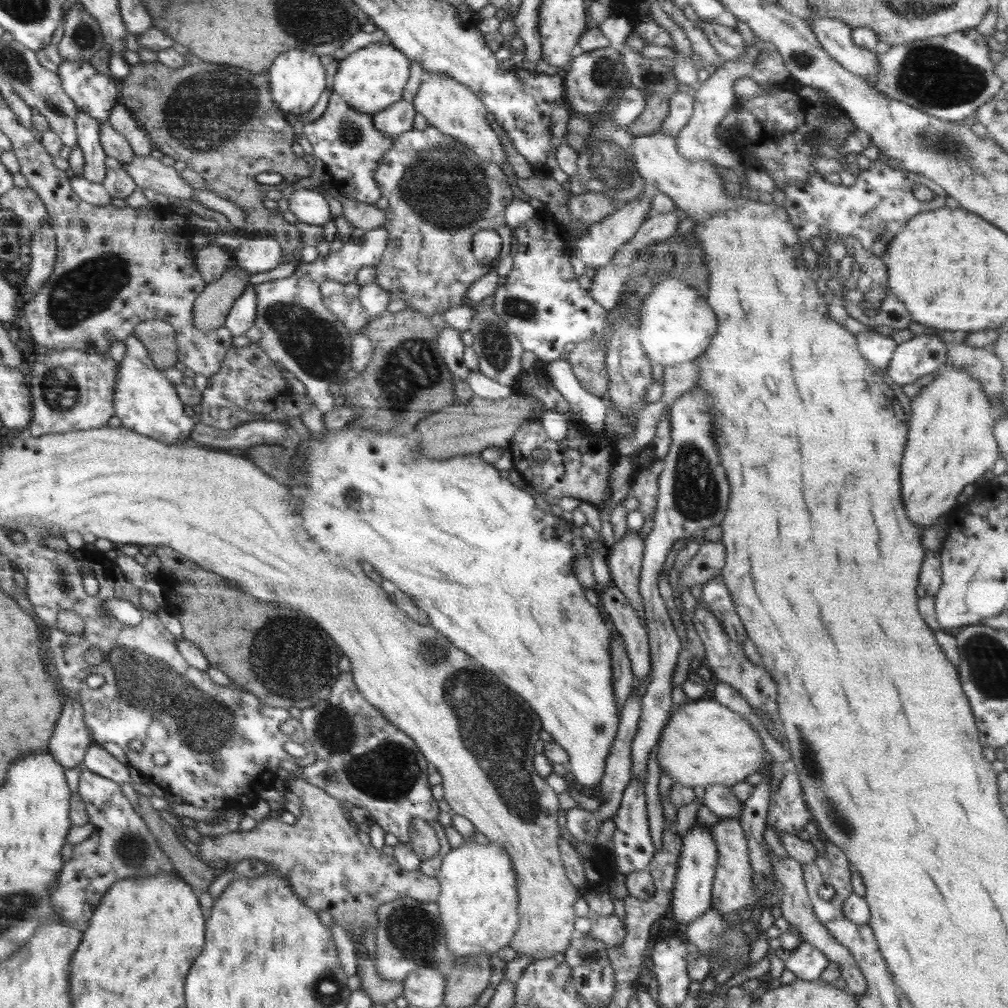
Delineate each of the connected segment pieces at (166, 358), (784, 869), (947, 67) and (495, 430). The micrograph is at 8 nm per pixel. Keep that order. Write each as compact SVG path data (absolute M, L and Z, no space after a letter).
M146 319L133 330L150 354L155 367L164 371L177 362L175 332L169 322L160 319Z
M769 849L768 853L775 879L780 880L783 884L784 895L782 895L782 901L780 901L782 917L786 918L790 925L794 925L801 932L804 941L826 954L829 962L832 961L839 964L838 968L841 970L841 977L846 981L846 990L848 990L848 992L852 992L854 995L866 994L867 982L864 980L864 976L862 976L862 972L860 972L860 968L854 960L852 953L845 946L838 944L836 940L830 936L826 928L818 922L807 893L805 880L803 879L801 862L794 860L792 857L784 857L783 859L776 857Z
M966 29L940 37L923 38L905 45L881 47L878 49L879 69L875 79L866 81L884 96L905 102L908 106L913 106L941 121L964 120L974 115L975 110L982 104L992 100L1003 83L1003 80L995 75L995 66L990 60L984 37L976 29Z
M512 393L500 400L490 400L474 395L465 403L454 404L417 422L413 434L421 442L421 454L425 458L446 460L454 456L480 453L486 447L508 446L519 426L531 418L535 404L532 397Z

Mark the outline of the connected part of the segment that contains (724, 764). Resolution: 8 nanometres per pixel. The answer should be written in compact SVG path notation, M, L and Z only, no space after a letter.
M698 699L676 707L660 732L658 741L660 770L668 774L676 785L692 788L706 788L718 783L736 785L761 771L770 758L750 722L716 700Z

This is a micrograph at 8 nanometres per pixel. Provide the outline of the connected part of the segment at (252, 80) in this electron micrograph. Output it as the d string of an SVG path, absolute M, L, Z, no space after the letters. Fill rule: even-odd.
M154 61L140 62L132 66L129 76L117 82L119 89L117 102L123 103L137 124L142 125L154 148L175 160L184 162L188 168L204 178L214 194L242 208L243 228L246 231L266 232L276 238L278 243L284 242L282 244L284 260L301 257L301 248L298 248L301 235L298 228L290 226L290 223L281 217L270 220L272 211L262 205L264 199L262 196L266 190L283 189L301 178L312 175L309 167L310 159L306 156L297 156L292 151L292 143L296 140L296 136L292 125L286 121L286 114L278 108L271 97L268 74L252 74L238 66L230 66L228 72L228 66L212 64L212 62L202 62L202 64L187 62L182 67L170 68ZM261 172L276 172L282 176L282 181L276 185L263 186L255 179Z

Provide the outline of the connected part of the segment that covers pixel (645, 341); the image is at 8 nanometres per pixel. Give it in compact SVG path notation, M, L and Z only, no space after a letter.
M658 271L654 275L654 291L641 301L639 342L651 363L670 366L700 357L717 333L718 320L702 296L693 287L672 273Z

